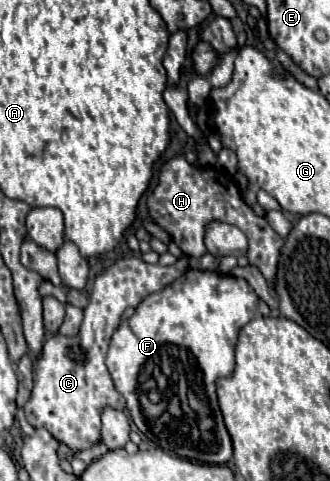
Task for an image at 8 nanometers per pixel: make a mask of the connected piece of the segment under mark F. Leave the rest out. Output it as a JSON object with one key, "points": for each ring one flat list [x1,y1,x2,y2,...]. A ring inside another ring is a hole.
{"points":[[188,269,162,291,148,295,136,307,134,315,120,323,110,341,106,367,116,389,124,395,130,417,140,433,162,449,190,461,226,463,232,457,232,441,216,401,216,379,230,375,234,369,234,343,238,331,254,317,256,305,258,295,244,279,216,271]]}

